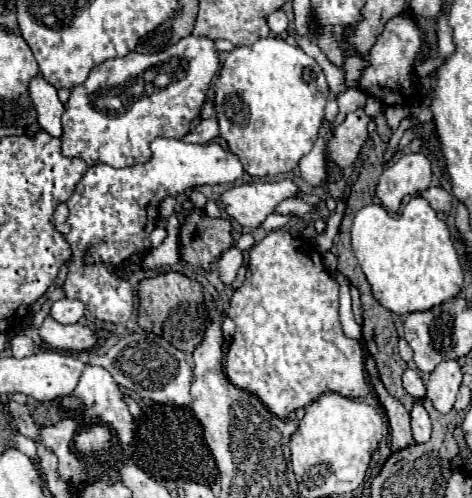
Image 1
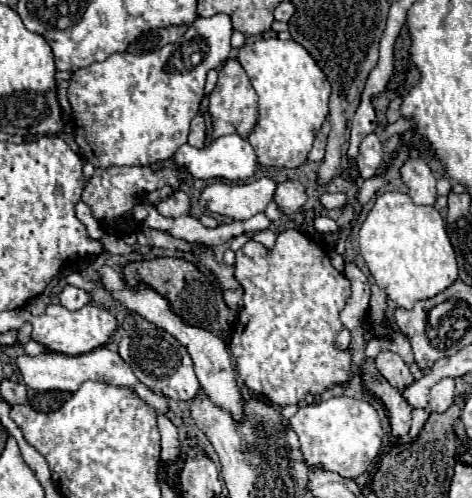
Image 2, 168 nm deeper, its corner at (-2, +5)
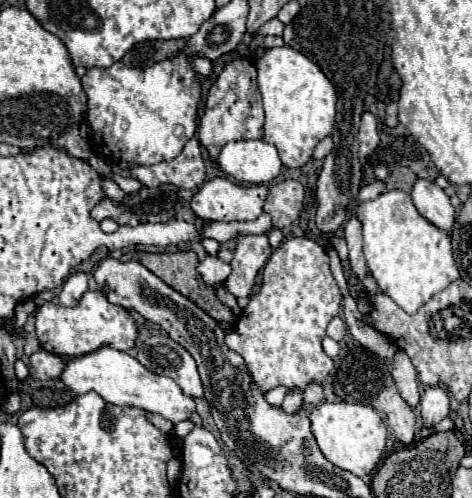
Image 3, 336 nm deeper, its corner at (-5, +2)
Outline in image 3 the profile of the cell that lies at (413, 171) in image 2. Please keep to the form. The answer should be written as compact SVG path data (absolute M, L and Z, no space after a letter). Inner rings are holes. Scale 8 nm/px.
M417 178L411 192L413 204L421 216L425 216L437 228L449 232L455 220L455 208L451 206L447 194L431 180Z

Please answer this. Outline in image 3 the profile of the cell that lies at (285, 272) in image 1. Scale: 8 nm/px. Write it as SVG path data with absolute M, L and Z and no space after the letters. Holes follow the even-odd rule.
M289 238L269 256L263 268L263 280L259 292L251 296L247 308L237 320L235 330L225 336L225 344L233 352L243 356L247 370L261 392L273 390L277 386L285 386L289 392L293 388L305 390L311 382L321 384L333 370L333 360L323 352L321 342L325 338L327 324L331 322L333 316L341 312L341 302L343 302L343 294L335 278L331 276L327 252L315 240Z

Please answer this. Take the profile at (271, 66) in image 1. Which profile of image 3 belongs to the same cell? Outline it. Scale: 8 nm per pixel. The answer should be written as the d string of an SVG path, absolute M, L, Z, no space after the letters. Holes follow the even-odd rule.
M283 46L269 48L257 60L257 84L265 108L265 136L263 140L279 150L285 168L301 168L311 160L313 148L331 134L335 124L335 88L327 76L301 52Z

